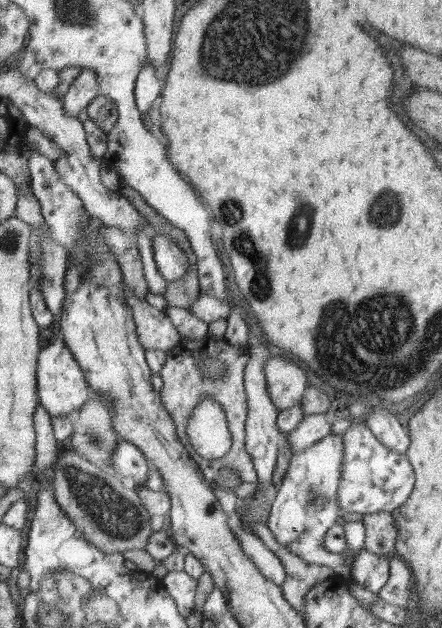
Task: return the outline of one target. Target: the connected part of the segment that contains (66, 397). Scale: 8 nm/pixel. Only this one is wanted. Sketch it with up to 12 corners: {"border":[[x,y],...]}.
{"border":[[61,335],[41,349],[40,402],[74,418],[91,386]]}

